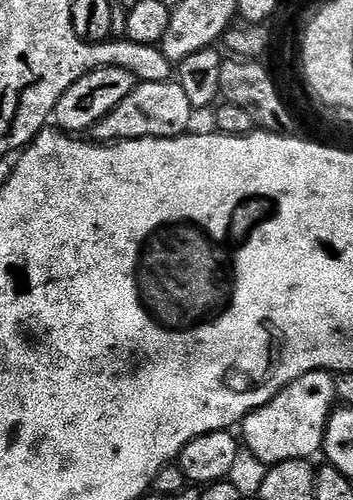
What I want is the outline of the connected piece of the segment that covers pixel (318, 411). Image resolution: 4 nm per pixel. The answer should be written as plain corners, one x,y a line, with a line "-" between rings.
329,371
304,373
304,377
292,381
283,391
276,393
276,397
272,397
272,401
268,401
260,409
247,415
240,424
240,439
245,450
247,447
260,462
266,463
265,465
296,461
297,459
313,460
314,454
319,454
322,451
322,442
330,420
330,413
336,407
334,380
335,376

